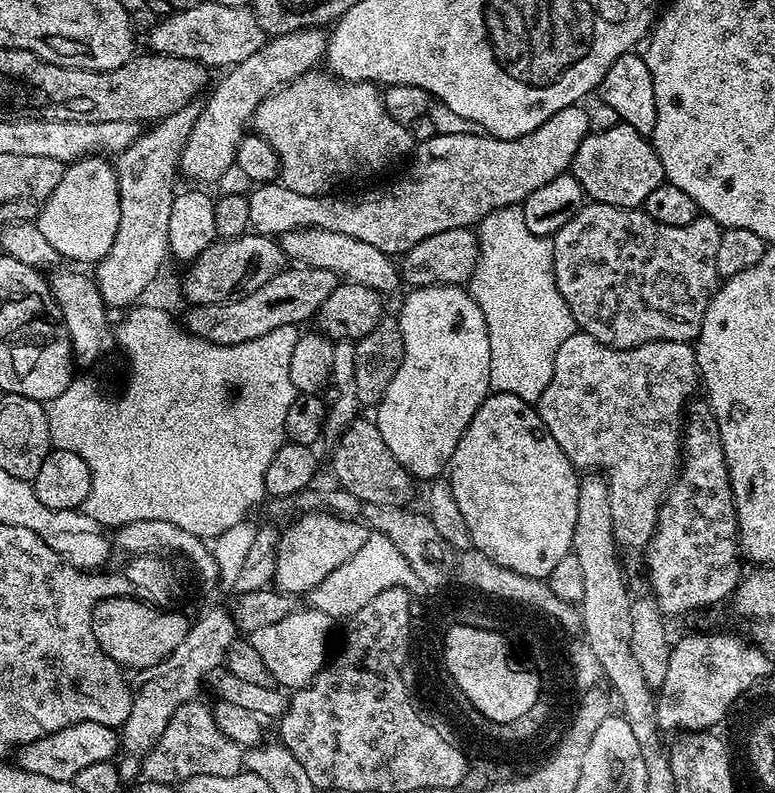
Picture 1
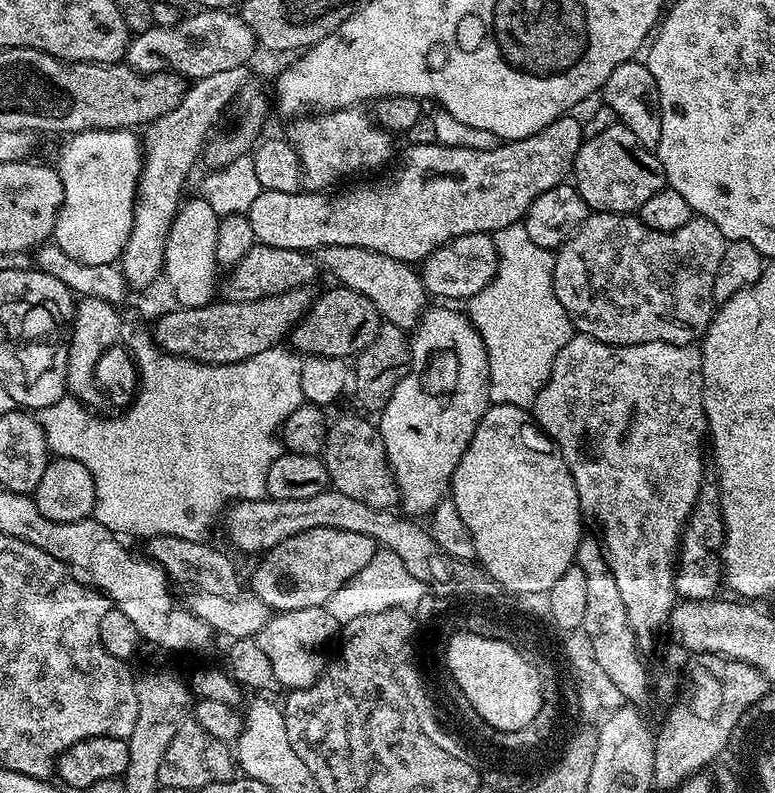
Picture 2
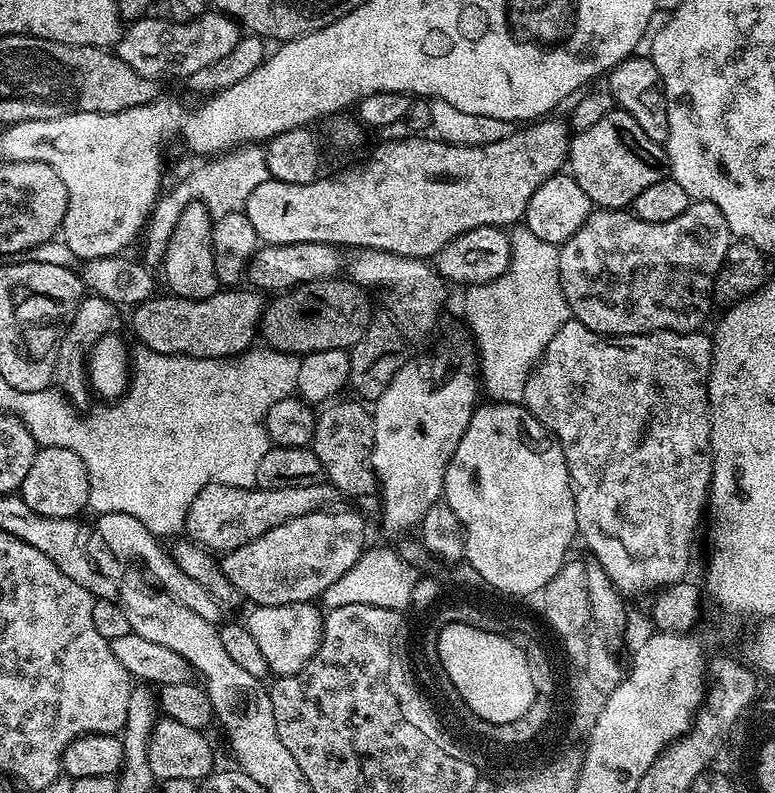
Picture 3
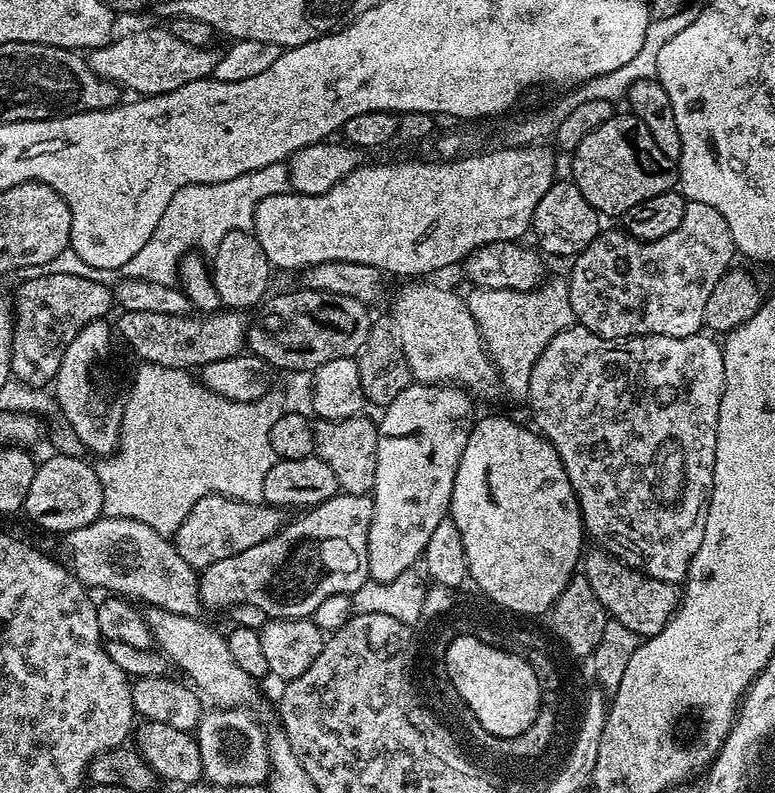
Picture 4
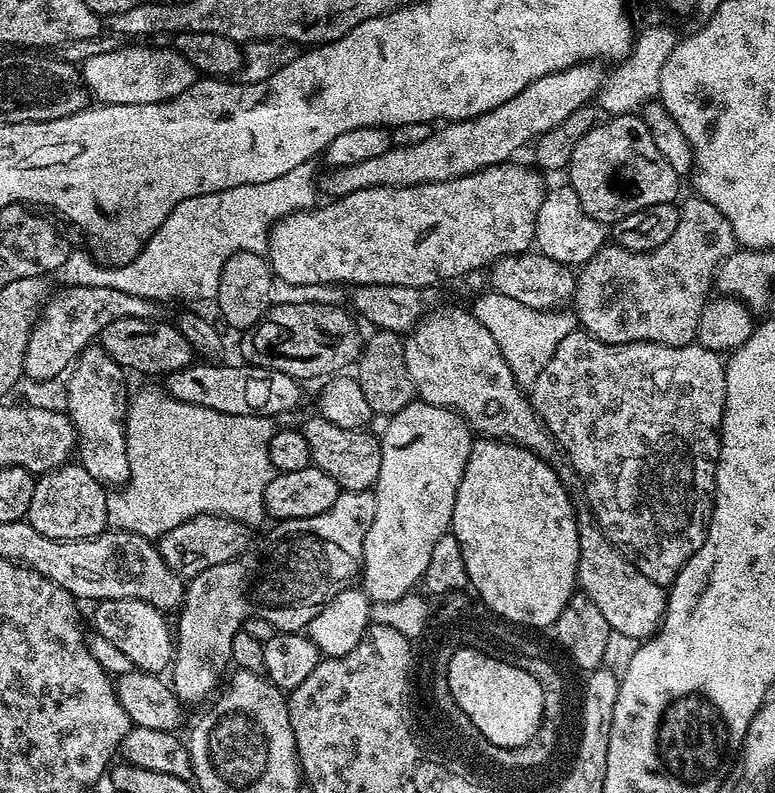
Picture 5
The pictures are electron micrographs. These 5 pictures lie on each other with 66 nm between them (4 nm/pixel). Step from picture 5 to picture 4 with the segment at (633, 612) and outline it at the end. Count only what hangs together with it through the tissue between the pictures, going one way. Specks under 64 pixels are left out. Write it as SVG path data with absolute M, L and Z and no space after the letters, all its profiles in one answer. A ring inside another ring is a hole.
M595 551L583 553L582 575L589 580L594 595L607 615L639 638L647 638L662 631L682 600L677 585L668 584L664 580L653 580L651 576L629 568L619 559L611 560L607 551Z

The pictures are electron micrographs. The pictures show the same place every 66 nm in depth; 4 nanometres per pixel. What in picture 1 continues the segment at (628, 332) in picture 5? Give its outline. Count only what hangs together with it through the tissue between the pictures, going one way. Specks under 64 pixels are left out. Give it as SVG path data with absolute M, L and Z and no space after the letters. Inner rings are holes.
M585 203L583 208L576 211L574 218L570 218L570 222L566 222L566 226L562 226L562 230L556 232L552 240L552 263L556 270L556 285L570 310L575 327L579 331L593 336L598 343L611 348L637 348L655 340L695 341L702 330L704 315L708 304L712 301L712 293L718 287L716 263L718 262L721 231L720 225L715 220L703 214L697 215L696 220L690 222L690 226L666 226L662 222L654 222L654 218L650 218L640 208L619 208L609 204Z

